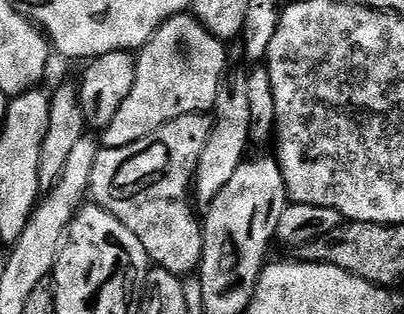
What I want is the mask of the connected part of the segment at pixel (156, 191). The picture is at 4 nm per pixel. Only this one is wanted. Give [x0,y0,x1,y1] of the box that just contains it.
[91,113,214,277]

